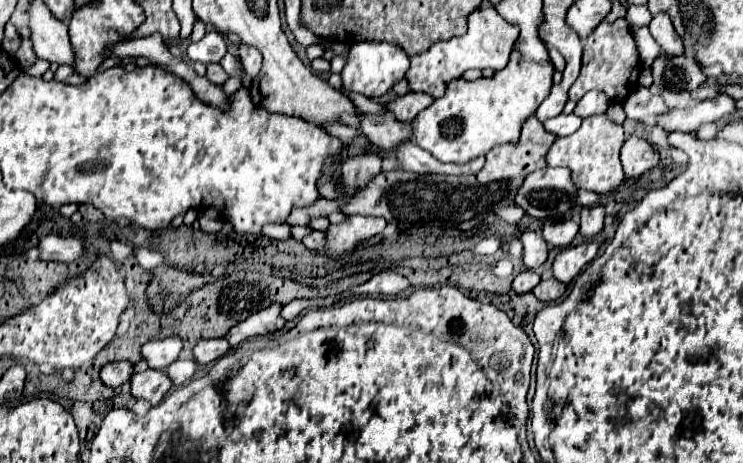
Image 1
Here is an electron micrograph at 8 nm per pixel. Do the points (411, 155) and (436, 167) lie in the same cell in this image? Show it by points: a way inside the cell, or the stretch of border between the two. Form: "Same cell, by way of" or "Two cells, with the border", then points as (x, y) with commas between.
Same cell, by way of (423, 169)

